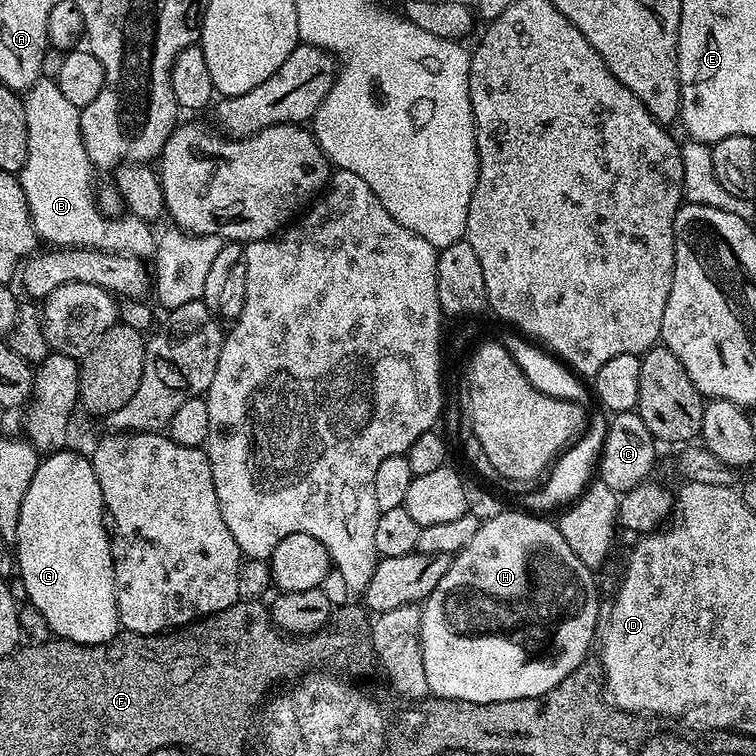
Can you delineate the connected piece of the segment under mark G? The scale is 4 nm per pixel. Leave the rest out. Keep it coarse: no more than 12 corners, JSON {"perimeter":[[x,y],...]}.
{"perimeter":[[49,452],[22,498],[18,579],[53,637],[121,626],[91,459]]}

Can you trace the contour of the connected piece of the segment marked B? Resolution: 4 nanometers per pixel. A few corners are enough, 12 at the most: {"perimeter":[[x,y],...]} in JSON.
{"perimeter":[[41,78],[18,174],[41,241],[155,253],[153,225],[105,214],[80,109]]}

